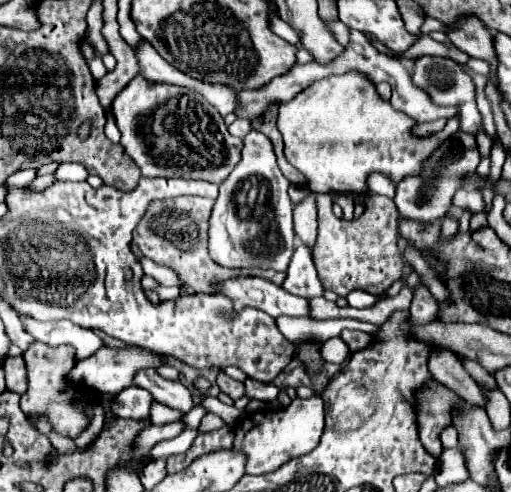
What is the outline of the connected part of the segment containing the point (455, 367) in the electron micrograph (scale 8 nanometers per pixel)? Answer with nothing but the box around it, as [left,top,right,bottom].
[428,353,486,407]

